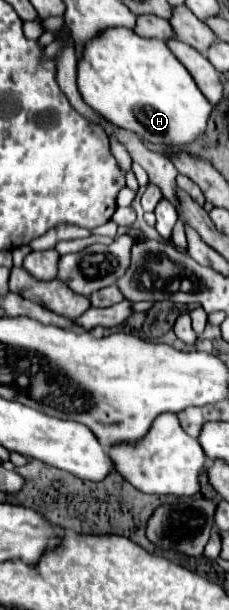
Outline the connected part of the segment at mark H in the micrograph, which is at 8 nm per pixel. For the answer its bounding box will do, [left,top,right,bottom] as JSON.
[78,28,212,150]

